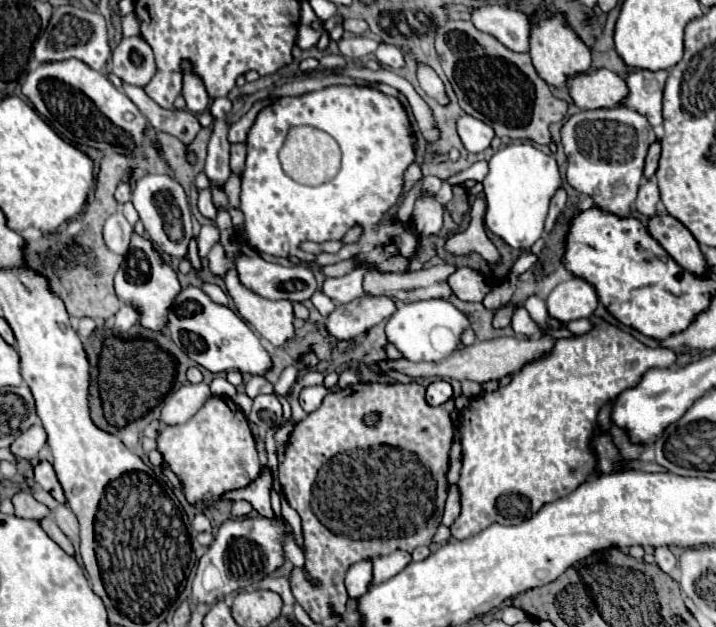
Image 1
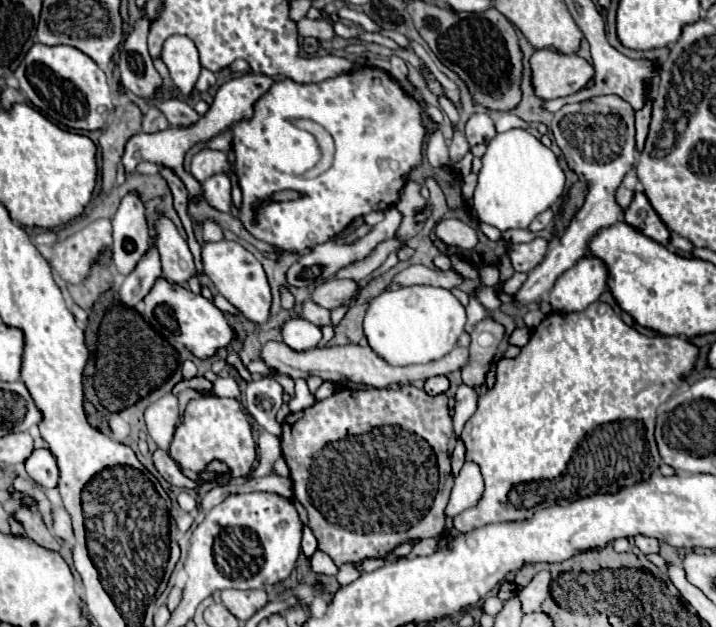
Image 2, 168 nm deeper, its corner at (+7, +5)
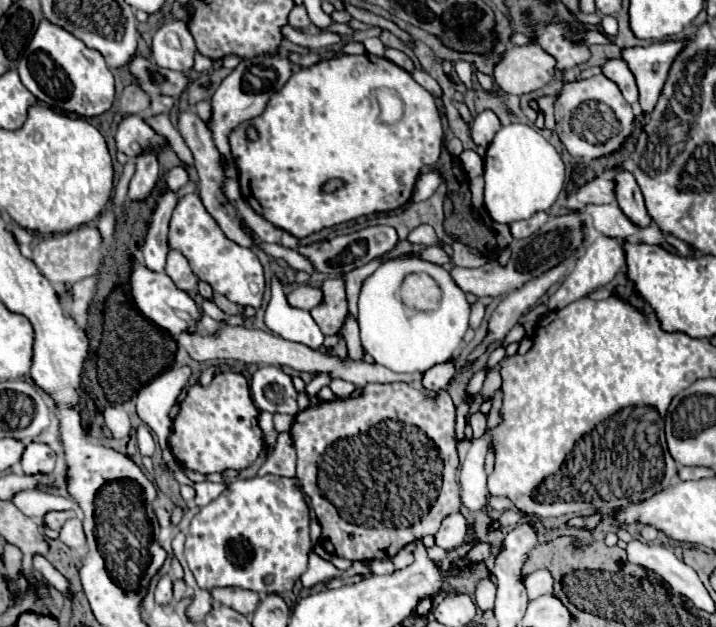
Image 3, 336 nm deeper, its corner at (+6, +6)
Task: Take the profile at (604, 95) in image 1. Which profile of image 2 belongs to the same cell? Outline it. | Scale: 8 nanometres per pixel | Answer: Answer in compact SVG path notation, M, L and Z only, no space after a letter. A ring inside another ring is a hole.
M535 49L531 59L531 83L539 99L567 97L593 79L593 67L579 55L565 55L553 49Z

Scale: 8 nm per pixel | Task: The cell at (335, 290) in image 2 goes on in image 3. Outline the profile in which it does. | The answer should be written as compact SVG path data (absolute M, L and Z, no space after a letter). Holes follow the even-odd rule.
M298 286L294 288L290 294L288 294L288 302L294 306L294 308L300 308L300 310L312 310L316 308L320 302L324 300L324 292L322 288L316 288L316 286Z

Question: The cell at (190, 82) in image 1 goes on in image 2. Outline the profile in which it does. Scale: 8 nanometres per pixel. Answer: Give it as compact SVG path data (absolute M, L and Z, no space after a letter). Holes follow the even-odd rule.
M173 35L163 43L161 59L167 65L169 75L179 91L183 95L189 95L201 71L195 43L185 35Z

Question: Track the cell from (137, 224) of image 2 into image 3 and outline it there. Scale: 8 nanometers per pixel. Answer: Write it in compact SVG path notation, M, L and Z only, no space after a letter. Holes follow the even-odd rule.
M146 152L136 158L136 174L130 180L128 188L128 198L134 202L142 202L150 196L158 182L160 170L158 170L158 160L154 152Z

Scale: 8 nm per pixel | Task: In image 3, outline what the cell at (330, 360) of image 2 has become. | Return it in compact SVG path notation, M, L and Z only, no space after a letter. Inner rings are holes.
M222 326L222 330L216 336L204 336L200 332L196 332L194 336L190 334L182 334L180 336L180 344L188 350L188 354L198 360L198 362L206 362L206 360L240 360L244 364L270 364L270 366L288 366L294 368L298 372L308 372L308 374L328 374L330 378L342 378L352 382L356 388L362 388L366 384L378 382L378 384L390 384L390 382L414 382L414 380L422 380L422 372L414 372L414 374L396 374L390 372L388 368L382 368L380 364L368 364L364 360L352 360L352 358L340 358L340 356L332 356L328 352L320 352L320 350L312 350L304 344L296 344L290 340L284 340L282 336L270 334L270 332L262 332L262 330L248 330L244 326Z

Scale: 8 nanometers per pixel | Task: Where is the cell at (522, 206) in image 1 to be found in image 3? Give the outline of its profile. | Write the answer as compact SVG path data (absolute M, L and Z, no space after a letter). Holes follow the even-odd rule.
M508 124L496 132L484 158L484 208L488 210L494 222L510 226L512 222L526 220L540 210L548 210L556 202L562 186L564 186L564 162L560 154L554 150L554 146L536 128L526 124Z

